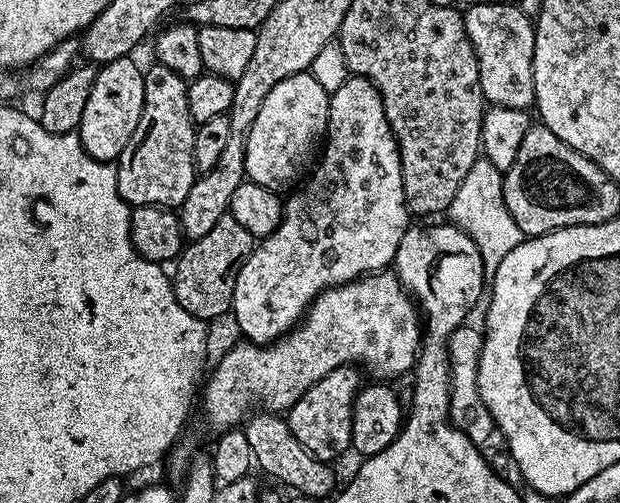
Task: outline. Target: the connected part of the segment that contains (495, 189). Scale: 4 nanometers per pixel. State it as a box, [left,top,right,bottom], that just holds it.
[448,159,524,275]

